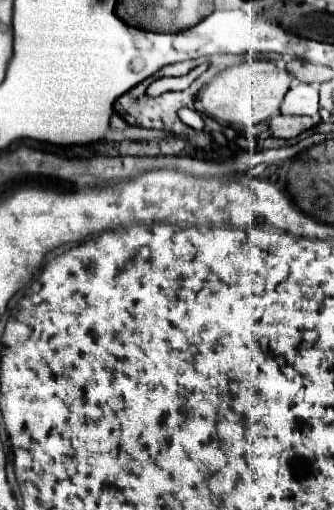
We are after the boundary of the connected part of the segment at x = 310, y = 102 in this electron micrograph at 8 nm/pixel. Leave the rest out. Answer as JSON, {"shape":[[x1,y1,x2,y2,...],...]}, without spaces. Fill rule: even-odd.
{"shape":[[312,84,292,86,280,106,280,112,292,114,292,116,316,116,318,114,318,88]]}

